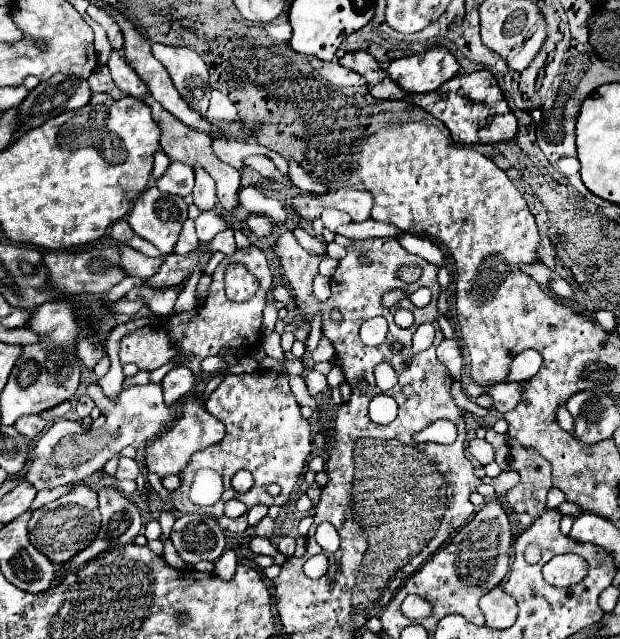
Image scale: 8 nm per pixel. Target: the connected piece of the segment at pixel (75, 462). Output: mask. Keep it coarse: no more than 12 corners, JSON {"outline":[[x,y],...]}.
{"outline":[[161,384],[87,394],[101,428],[55,422],[33,448],[37,490],[81,482],[175,420]]}

